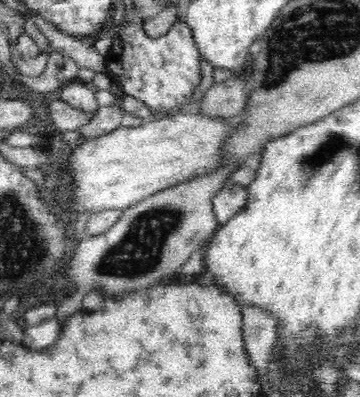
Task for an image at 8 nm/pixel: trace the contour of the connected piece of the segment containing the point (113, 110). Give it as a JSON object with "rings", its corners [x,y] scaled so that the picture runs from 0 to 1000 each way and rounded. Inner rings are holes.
{"rings":[[[311,202],[300,227],[317,239],[319,257],[272,270],[261,305],[225,320],[222,335],[231,345],[272,348],[342,317],[342,297],[350,287],[342,249],[350,234],[336,214]]]}

